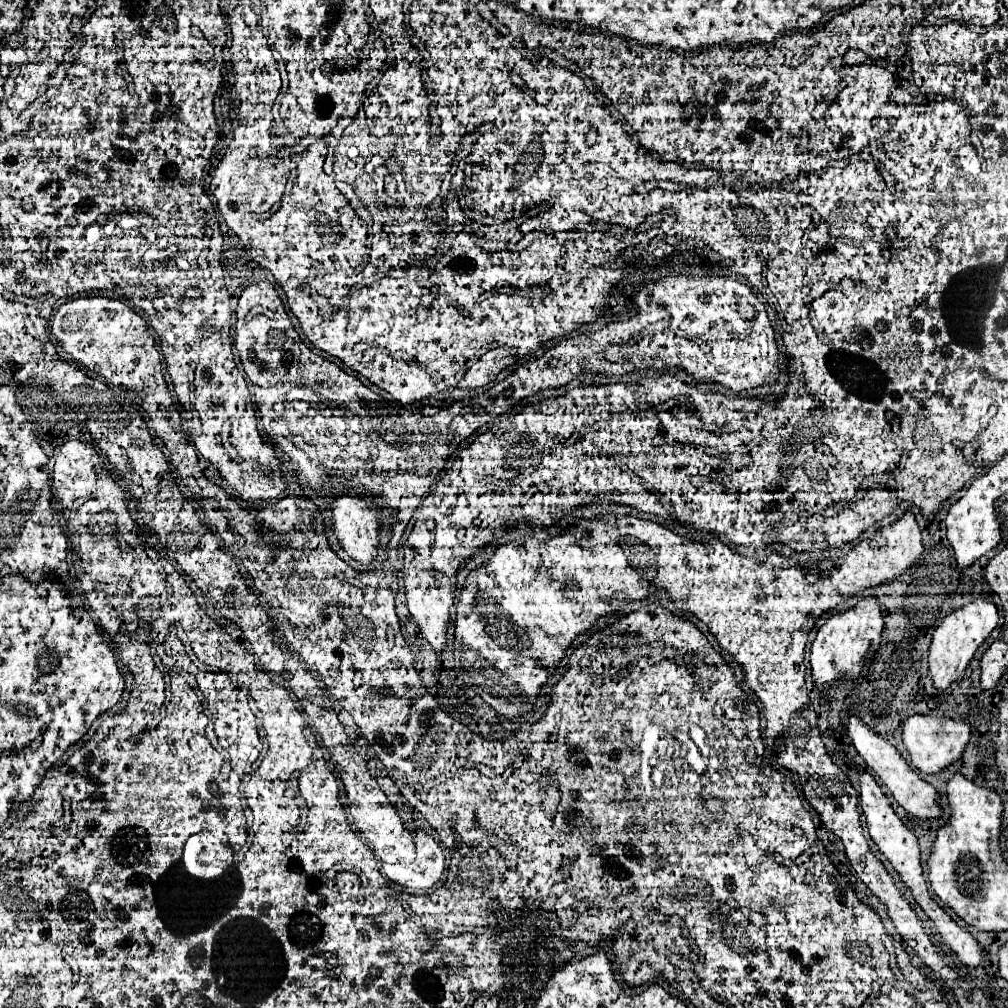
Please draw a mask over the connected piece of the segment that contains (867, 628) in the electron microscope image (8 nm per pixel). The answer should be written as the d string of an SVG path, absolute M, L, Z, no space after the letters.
M862 596L862 600L860 600L854 608L848 608L846 612L832 614L832 616L826 620L826 624L816 632L816 638L814 638L814 642L812 642L810 666L812 666L812 678L814 678L816 686L818 686L820 690L828 690L830 684L832 684L834 680L840 680L842 676L856 678L860 672L866 672L868 652L870 652L872 646L874 646L874 652L876 652L876 646L880 646L882 628L884 628L884 614L882 614L880 598L878 598L878 596Z

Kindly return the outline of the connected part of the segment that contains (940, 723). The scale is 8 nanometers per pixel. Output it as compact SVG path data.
M912 714L902 724L902 742L910 754L910 760L914 768L926 774L936 774L948 764L956 762L966 748L968 738L970 738L970 726L966 722L954 722L952 718L946 716Z

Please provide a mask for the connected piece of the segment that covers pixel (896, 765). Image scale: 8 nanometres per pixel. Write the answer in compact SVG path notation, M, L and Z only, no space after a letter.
M856 714L850 716L848 722L848 736L852 740L852 744L856 746L858 754L864 758L864 762L876 772L876 776L880 778L880 782L890 790L890 794L894 796L894 800L910 814L914 814L920 820L926 818L938 818L942 814L940 806L938 806L938 792L932 784L928 784L926 780L922 780L908 764L906 760L900 756L900 752L886 740L882 738L878 732L874 732L866 722L862 722Z

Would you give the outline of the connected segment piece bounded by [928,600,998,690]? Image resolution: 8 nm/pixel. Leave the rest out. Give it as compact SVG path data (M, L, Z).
M972 600L970 604L946 614L942 624L934 630L930 656L928 656L930 674L934 678L936 688L944 690L950 686L950 682L960 680L964 676L964 670L972 660L976 648L990 636L996 624L998 624L998 610L996 610L996 604L990 600Z

